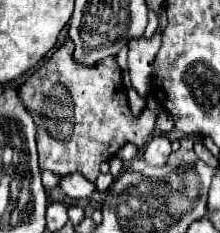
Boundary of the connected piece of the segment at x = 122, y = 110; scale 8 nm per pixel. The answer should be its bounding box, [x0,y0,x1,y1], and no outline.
[19,38,157,182]

